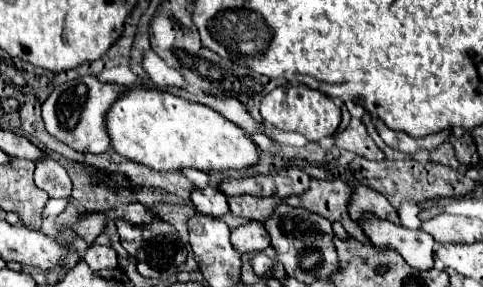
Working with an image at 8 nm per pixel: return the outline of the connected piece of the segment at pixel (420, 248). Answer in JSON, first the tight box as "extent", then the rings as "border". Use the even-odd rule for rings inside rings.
{"extent":[357,213,435,271],"border":[[[365,213],[357,223],[361,225],[365,237],[371,241],[373,247],[397,251],[411,267],[419,271],[433,267],[435,239],[429,237],[425,231],[407,229],[391,221],[379,219],[371,213]]]}

